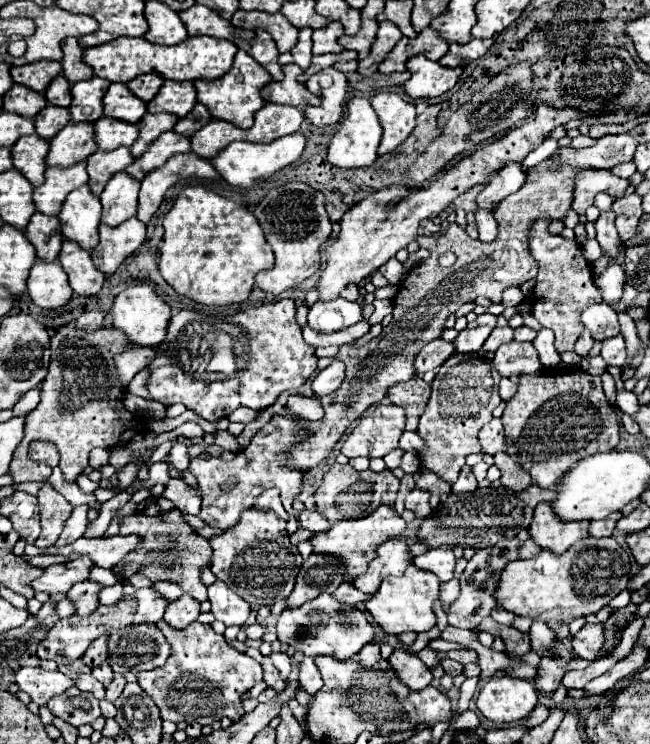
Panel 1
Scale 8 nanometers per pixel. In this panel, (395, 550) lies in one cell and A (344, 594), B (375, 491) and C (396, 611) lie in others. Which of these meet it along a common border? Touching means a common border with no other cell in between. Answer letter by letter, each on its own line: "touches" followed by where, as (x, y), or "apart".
A: touches (361, 590)
B: apart
C: touches (392, 576)

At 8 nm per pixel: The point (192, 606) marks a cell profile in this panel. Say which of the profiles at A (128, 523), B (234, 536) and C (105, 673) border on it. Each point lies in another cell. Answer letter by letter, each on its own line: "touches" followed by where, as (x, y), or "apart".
A: touches (192, 597)
B: apart
C: apart

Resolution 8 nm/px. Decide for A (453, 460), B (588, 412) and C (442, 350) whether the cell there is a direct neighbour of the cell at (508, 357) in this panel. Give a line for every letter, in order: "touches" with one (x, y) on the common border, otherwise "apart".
A: touches (495, 368)
B: touches (532, 373)
C: apart

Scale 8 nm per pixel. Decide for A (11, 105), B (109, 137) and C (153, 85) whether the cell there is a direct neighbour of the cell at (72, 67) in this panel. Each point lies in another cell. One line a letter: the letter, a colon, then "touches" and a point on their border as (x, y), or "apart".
A: apart
B: apart
C: apart

